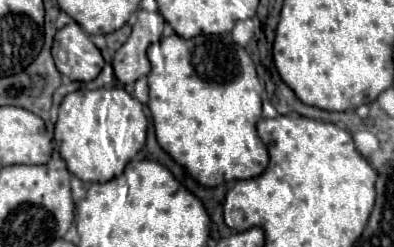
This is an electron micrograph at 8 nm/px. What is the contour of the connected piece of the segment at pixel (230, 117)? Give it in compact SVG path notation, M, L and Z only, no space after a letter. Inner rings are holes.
M177 34L161 38L149 46L147 56L151 71L149 85L149 110L155 124L159 146L185 168L185 172L205 188L219 186L229 180L247 180L263 174L269 162L269 154L261 138L257 136L257 122L262 113L264 87L249 54L235 46L231 34L219 36L195 36L191 40Z

